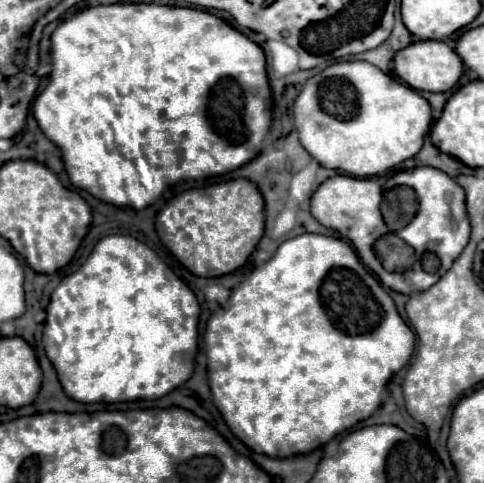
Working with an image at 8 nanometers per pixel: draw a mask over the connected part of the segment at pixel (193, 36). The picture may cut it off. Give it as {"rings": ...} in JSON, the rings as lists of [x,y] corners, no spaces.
{"rings":[[[115,3],[111,5],[97,5],[79,11],[71,19],[63,21],[51,35],[51,55],[53,55],[53,71],[49,75],[49,85],[43,93],[37,95],[33,103],[33,115],[41,127],[41,131],[57,145],[61,147],[61,155],[65,161],[65,169],[69,173],[69,179],[75,187],[89,191],[93,197],[117,205],[117,207],[131,207],[131,209],[145,209],[147,205],[155,203],[164,190],[174,183],[184,179],[201,179],[231,173],[251,159],[257,157],[263,137],[269,131],[271,119],[269,119],[269,105],[267,99],[261,97],[261,93],[267,93],[267,71],[265,71],[265,53],[263,49],[253,43],[249,37],[221,21],[219,17],[203,11],[203,9],[191,9],[191,7],[169,7],[169,5],[145,5],[145,3]]]}

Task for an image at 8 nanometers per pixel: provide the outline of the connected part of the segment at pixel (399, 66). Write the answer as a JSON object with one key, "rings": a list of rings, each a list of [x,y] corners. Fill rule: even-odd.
{"rings":[[[415,41],[401,49],[393,59],[395,75],[417,91],[449,91],[463,75],[461,57],[445,41]]]}

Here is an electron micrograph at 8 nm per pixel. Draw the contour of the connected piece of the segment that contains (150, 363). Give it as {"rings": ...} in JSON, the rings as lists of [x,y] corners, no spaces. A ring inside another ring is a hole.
{"rings":[[[131,235],[103,237],[79,271],[67,275],[47,305],[43,347],[69,397],[81,403],[159,399],[183,385],[195,367],[199,303],[189,285],[143,241]]]}

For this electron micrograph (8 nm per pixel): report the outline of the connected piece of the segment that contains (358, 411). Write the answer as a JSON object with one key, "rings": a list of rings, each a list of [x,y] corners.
{"rings":[[[303,233],[293,239],[283,241],[267,263],[255,269],[243,283],[239,283],[231,291],[229,301],[209,317],[203,343],[207,351],[208,384],[211,397],[213,397],[215,407],[223,415],[227,427],[233,431],[233,435],[241,439],[255,453],[263,453],[269,457],[295,457],[295,455],[305,455],[305,453],[315,451],[322,447],[323,443],[333,439],[335,435],[347,431],[349,427],[357,425],[359,421],[371,417],[377,411],[377,407],[381,405],[381,393],[387,387],[387,381],[391,379],[393,373],[405,367],[407,361],[411,359],[411,353],[415,349],[415,335],[407,327],[407,323],[401,319],[393,299],[383,289],[379,279],[363,267],[357,253],[351,249],[347,241],[329,237],[329,235]]]}

